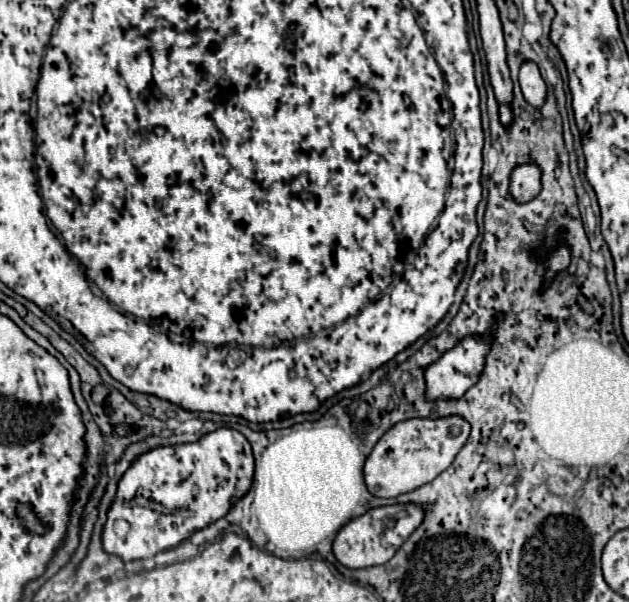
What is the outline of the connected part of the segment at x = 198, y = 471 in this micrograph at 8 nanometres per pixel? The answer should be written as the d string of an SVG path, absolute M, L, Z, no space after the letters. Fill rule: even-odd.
M220 427L212 433L206 433L194 443L166 445L166 447L156 447L152 451L146 451L132 461L132 465L118 481L116 497L108 509L108 519L102 527L102 549L110 555L120 557L122 561L154 557L164 549L172 549L180 541L184 541L190 533L224 517L230 509L230 501L234 497L242 497L250 489L252 475L254 475L254 457L252 457L250 443L240 431L228 427ZM120 519L124 519L130 527L124 537L120 537L114 531L114 525Z

